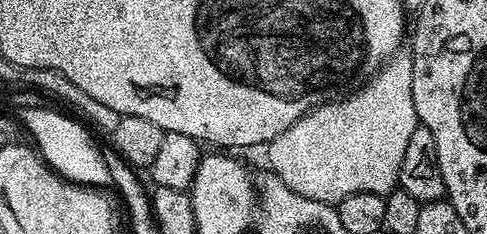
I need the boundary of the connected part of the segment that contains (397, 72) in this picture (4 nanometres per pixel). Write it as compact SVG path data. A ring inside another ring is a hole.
M398 50L386 63L381 64L380 71L371 77L369 84L364 84L353 96L345 100L336 100L333 104L313 107L294 126L290 126L278 138L274 138L266 146L268 152L267 167L294 194L302 194L302 198L314 198L314 202L339 204L342 198L350 198L350 194L378 194L384 196L399 185L402 157L406 154L406 145L410 142L410 134L418 127L414 110L414 94L412 93L412 54L408 50Z

